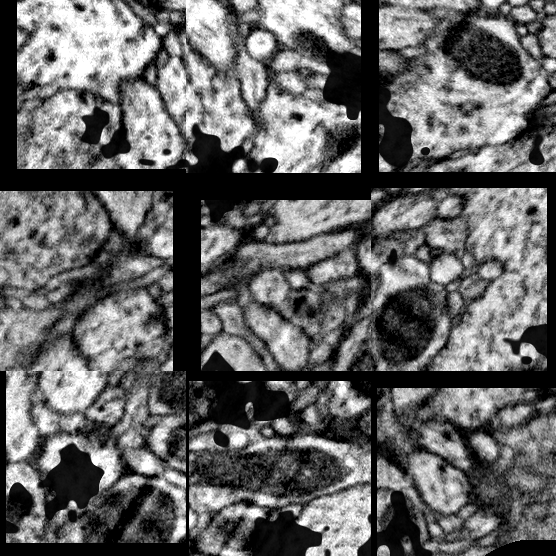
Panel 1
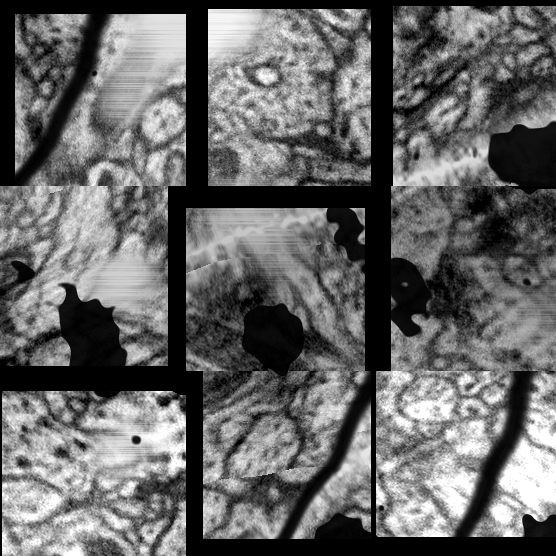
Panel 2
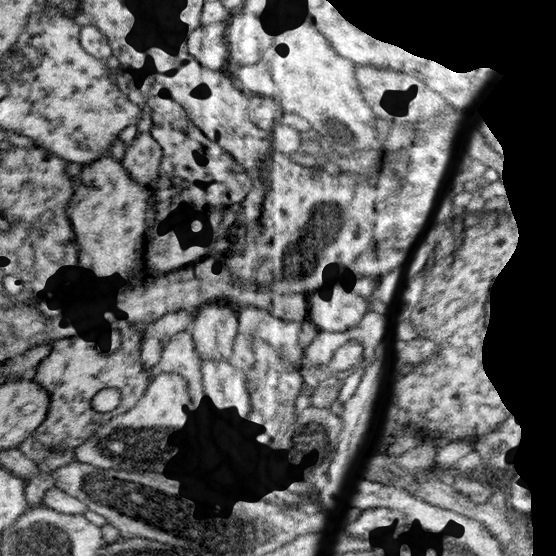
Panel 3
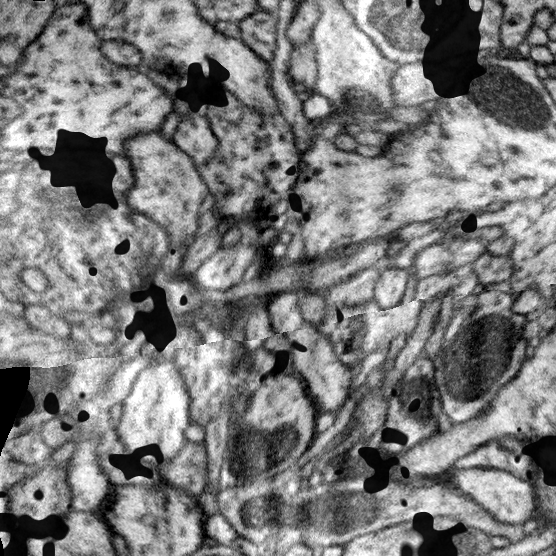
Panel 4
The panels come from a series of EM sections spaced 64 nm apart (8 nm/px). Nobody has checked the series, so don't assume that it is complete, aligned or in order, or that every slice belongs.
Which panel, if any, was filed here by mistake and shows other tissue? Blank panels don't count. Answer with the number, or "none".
none

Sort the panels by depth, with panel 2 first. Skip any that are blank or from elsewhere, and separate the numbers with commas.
2, 3, 1, 4

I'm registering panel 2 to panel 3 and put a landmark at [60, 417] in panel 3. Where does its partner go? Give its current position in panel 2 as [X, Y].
[321, 444]

